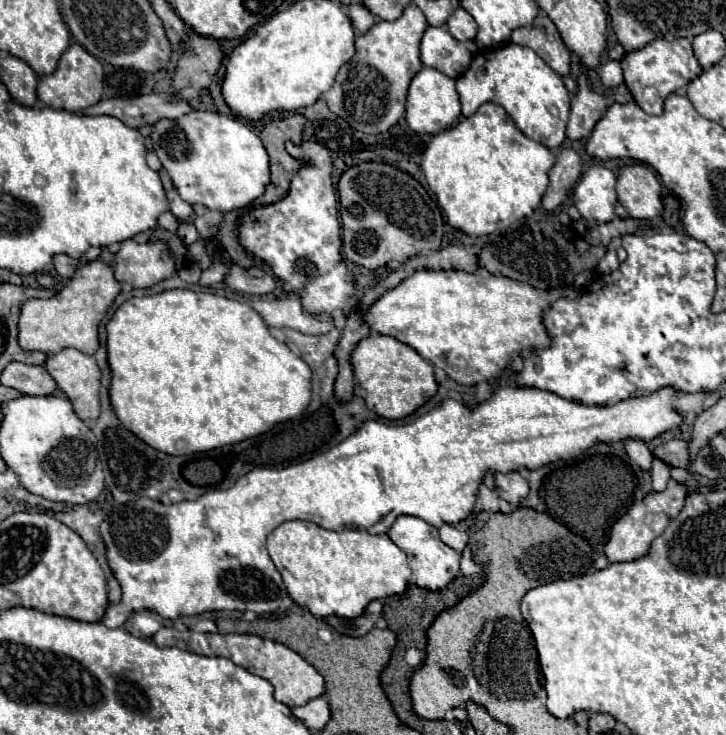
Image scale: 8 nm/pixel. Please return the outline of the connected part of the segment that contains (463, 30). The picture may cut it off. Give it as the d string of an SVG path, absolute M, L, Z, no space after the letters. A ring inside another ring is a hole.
M458 7L446 21L446 29L458 41L472 41L476 37L476 27L478 25L474 25L474 19L470 17L470 13L466 13L462 7Z

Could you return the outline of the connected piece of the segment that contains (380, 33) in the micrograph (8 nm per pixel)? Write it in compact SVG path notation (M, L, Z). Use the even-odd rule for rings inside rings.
M408 5L396 21L378 21L374 23L364 35L356 37L356 55L342 65L342 69L336 75L334 85L324 93L326 105L332 113L342 117L352 129L368 135L378 135L394 127L400 117L404 117L404 103L406 103L406 89L412 81L412 77L422 69L420 61L420 39L428 27L428 21L424 13L416 5Z

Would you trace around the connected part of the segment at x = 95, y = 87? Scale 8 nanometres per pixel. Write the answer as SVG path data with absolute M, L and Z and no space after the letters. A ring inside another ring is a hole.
M74 43L62 53L56 71L40 77L38 89L36 89L38 101L52 109L64 109L64 111L74 111L74 113L84 111L86 107L96 105L102 97L102 81L100 81L102 73L104 73L104 69L102 69L100 61L96 57L92 57L86 49L82 49L82 45Z

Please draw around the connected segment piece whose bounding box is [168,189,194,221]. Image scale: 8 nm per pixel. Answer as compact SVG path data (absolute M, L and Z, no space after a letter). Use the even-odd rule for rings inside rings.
M172 189L172 191L168 193L168 201L170 201L170 211L172 211L180 221L184 221L184 219L192 217L192 213L194 213L192 205L190 205L190 203L186 203L186 201L182 201L182 199L180 199L180 195L176 193L176 189Z

